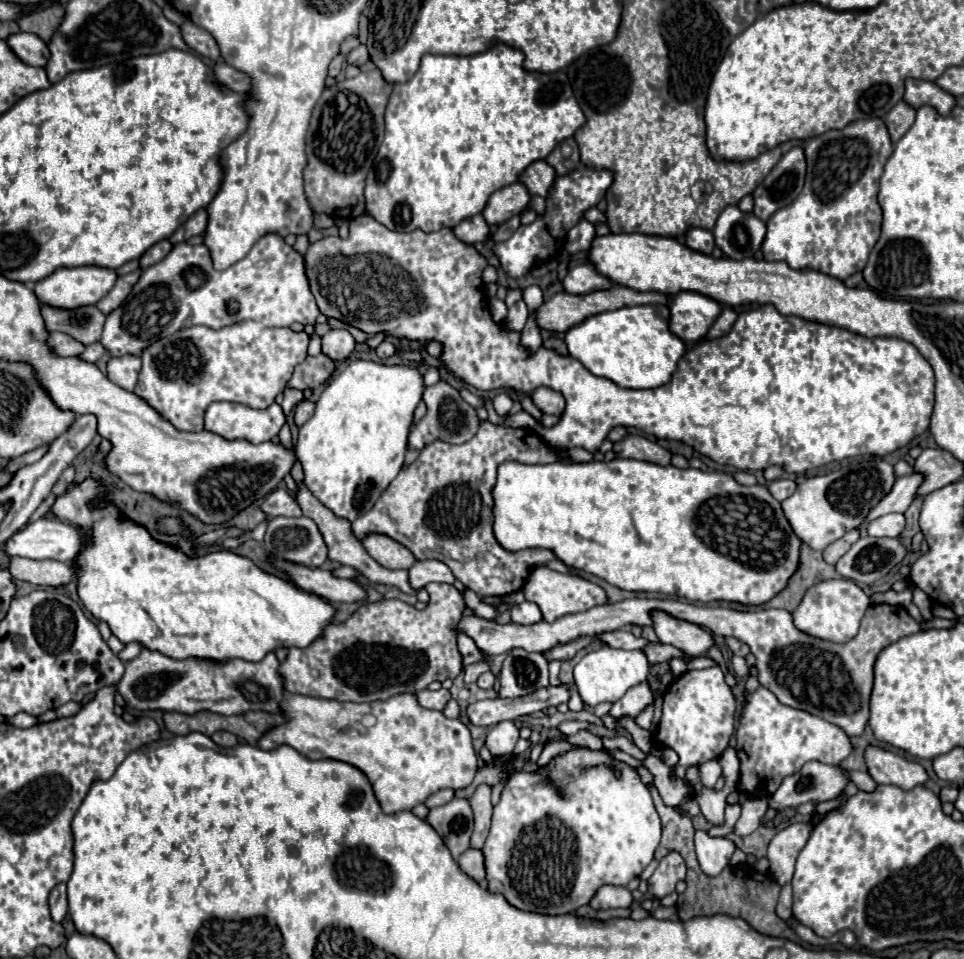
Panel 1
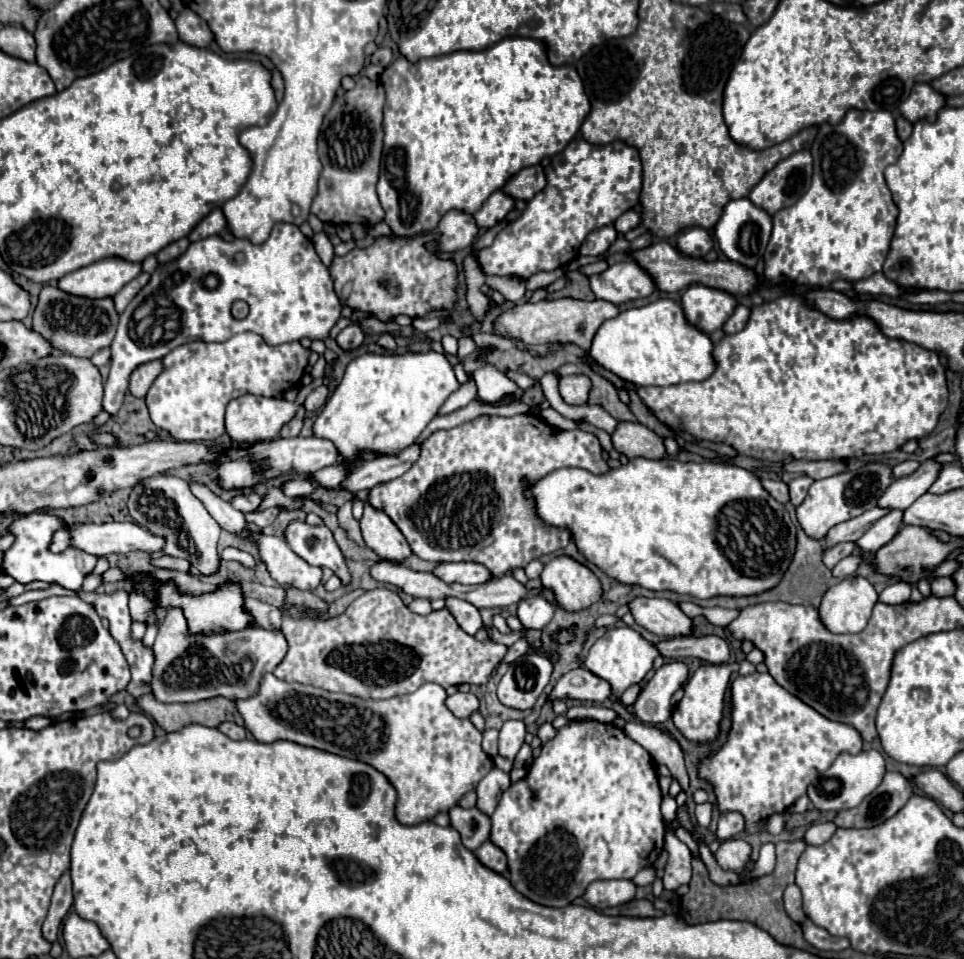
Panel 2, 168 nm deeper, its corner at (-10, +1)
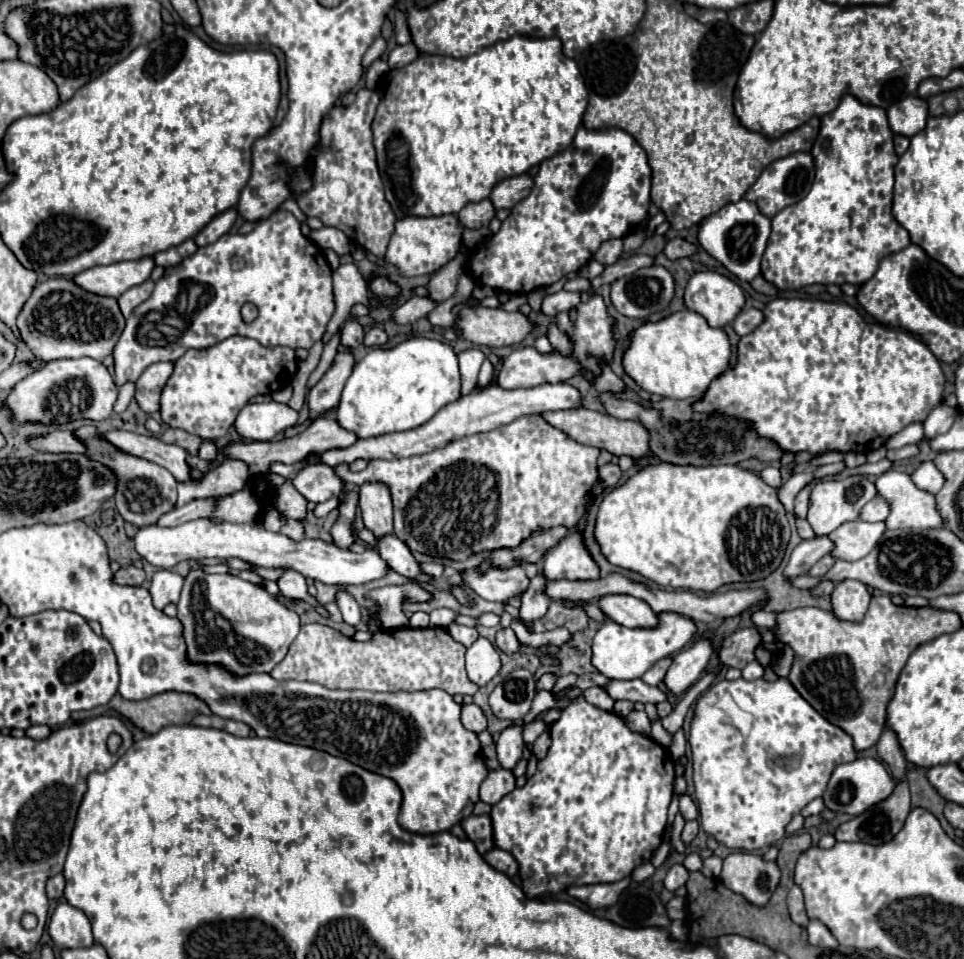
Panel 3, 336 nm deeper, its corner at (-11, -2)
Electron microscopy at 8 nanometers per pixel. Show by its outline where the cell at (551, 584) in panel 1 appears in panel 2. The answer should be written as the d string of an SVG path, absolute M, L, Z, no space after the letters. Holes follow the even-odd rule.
M556 556L546 562L540 578L544 588L554 590L558 604L570 612L588 608L602 596L602 586L594 572L570 556Z

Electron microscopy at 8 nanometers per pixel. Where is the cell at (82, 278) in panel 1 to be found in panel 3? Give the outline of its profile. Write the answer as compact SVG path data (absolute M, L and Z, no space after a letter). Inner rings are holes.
M145 257L139 261L119 261L111 265L91 267L75 275L73 283L95 295L119 297L129 287L135 287L149 279L153 267L155 267L153 257Z

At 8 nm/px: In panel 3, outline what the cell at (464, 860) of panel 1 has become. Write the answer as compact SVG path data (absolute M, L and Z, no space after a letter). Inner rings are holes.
M493 847L493 849L491 849L491 851L487 851L483 857L485 857L485 861L487 861L493 869L497 869L497 871L501 871L501 873L509 875L509 877L517 875L519 865L515 863L515 857L513 857L511 853L507 853L507 851L503 851L503 849Z

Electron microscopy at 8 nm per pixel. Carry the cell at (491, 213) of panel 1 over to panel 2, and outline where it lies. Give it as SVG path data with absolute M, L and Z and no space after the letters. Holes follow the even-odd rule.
M498 190L498 192L494 192L494 194L482 204L482 208L480 208L478 212L474 212L472 216L474 216L478 228L492 228L492 226L496 226L498 222L502 222L504 216L506 216L512 208L514 208L514 200L512 200L508 194L504 194L502 190Z

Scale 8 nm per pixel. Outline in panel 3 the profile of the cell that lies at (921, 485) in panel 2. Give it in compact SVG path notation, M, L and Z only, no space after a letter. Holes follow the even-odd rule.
M875 497L873 501L869 501L869 503L863 507L861 519L863 519L863 521L871 521L871 523L875 523L875 521L885 521L889 513L891 513L889 503L887 503L883 497L879 497L879 499Z

